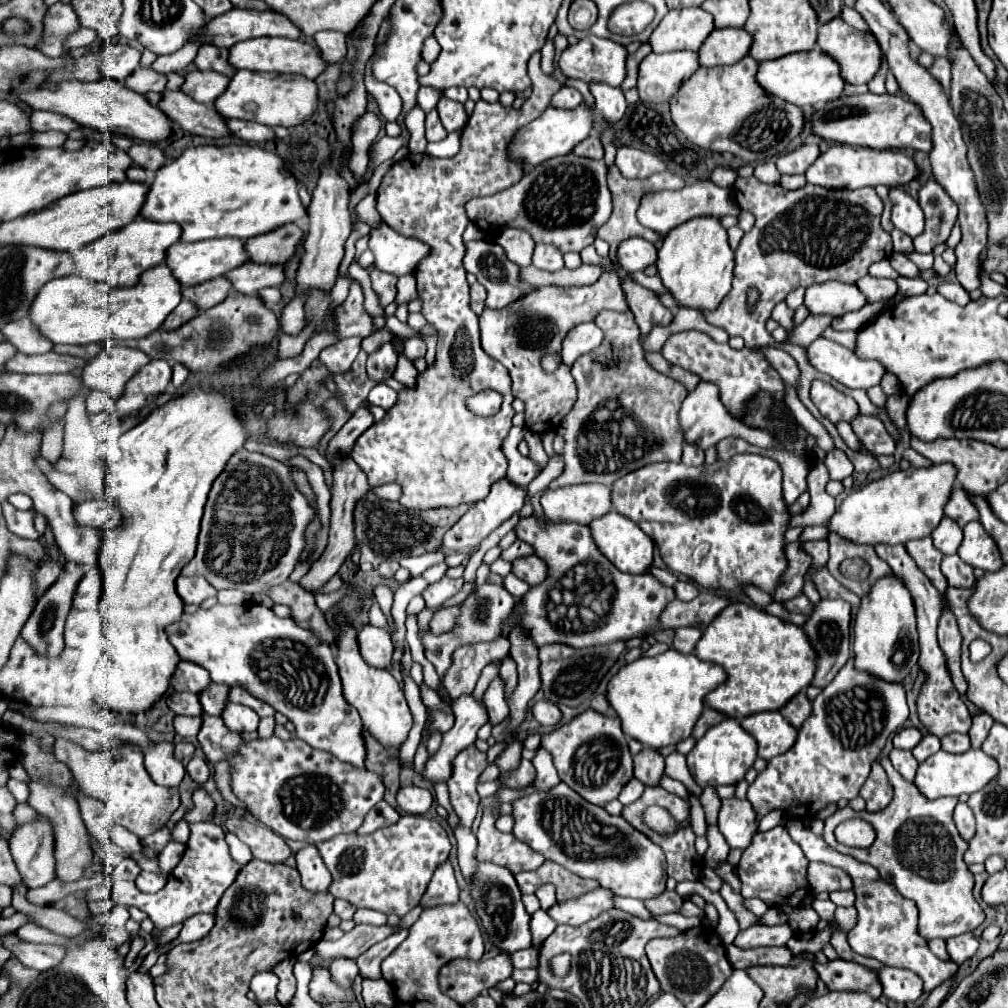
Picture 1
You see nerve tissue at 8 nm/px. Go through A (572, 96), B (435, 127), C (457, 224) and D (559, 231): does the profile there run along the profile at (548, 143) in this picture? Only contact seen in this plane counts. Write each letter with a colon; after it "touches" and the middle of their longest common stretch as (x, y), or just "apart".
A: touches (566, 107)
B: apart
C: touches (515, 136)
D: touches (548, 159)

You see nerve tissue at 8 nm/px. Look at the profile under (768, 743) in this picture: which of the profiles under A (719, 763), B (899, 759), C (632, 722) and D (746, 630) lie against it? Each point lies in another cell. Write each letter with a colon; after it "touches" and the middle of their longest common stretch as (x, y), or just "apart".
A: touches (751, 735)
B: apart
C: apart
D: touches (759, 712)

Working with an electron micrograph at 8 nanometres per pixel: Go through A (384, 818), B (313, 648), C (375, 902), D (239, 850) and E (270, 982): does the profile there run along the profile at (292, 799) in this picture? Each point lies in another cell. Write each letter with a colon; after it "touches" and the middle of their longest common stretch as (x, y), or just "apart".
A: touches (366, 814)
B: touches (327, 751)
C: touches (335, 836)
D: apart
E: apart

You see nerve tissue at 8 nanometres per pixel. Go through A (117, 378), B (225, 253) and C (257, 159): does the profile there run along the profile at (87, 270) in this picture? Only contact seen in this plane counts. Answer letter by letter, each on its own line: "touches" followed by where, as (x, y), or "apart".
A: apart
B: touches (168, 249)
C: touches (164, 222)

